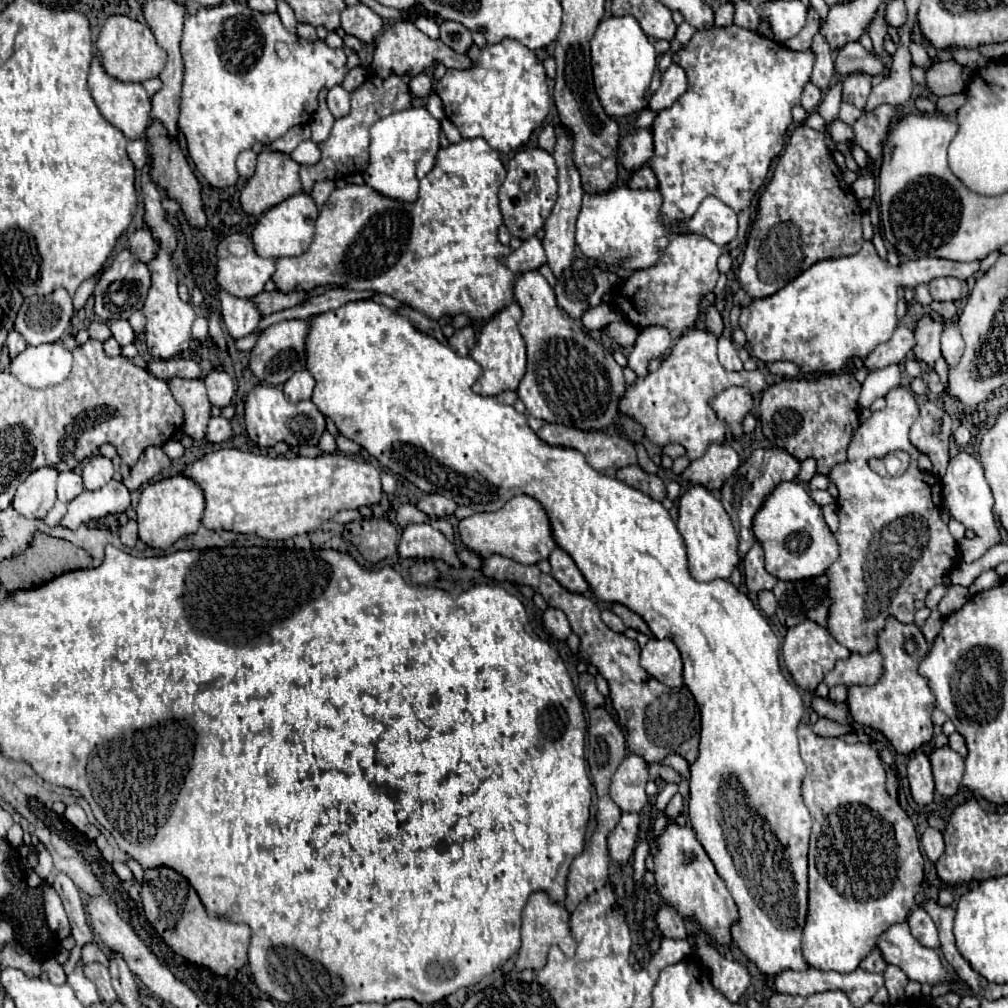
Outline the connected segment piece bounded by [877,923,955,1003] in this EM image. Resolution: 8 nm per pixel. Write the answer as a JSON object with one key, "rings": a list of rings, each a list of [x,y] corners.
{"rings":[[[903,923],[903,925],[893,925],[891,929],[887,929],[887,933],[883,933],[883,937],[879,937],[879,945],[877,945],[885,957],[887,963],[893,963],[897,967],[901,967],[905,971],[905,975],[913,981],[919,981],[919,983],[929,983],[931,985],[931,994],[926,998],[928,1002],[933,1003],[935,997],[945,995],[953,989],[953,971],[949,971],[935,949],[929,949],[929,947],[923,947],[909,931],[909,925]]]}

